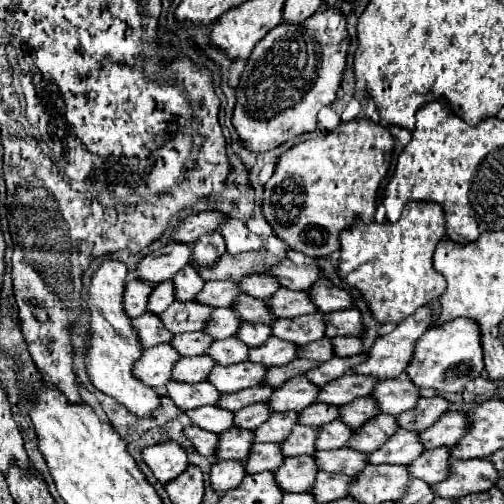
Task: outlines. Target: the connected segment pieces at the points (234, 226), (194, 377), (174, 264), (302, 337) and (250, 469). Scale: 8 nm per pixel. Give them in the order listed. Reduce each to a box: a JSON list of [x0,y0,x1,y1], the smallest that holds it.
[[221,219,263,255],[173,357,215,383],[137,243,191,283],[273,311,325,345],[245,443,283,473]]

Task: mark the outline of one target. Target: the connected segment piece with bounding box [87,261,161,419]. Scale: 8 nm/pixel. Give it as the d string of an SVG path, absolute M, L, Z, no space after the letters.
M105 261L99 271L93 275L89 289L89 311L91 311L91 341L87 349L87 373L93 385L111 395L115 401L125 405L133 415L143 419L153 419L155 411L161 407L161 395L139 383L133 373L133 365L143 355L143 345L139 343L139 335L135 335L133 319L127 317L123 307L123 291L125 291L127 267L119 261Z

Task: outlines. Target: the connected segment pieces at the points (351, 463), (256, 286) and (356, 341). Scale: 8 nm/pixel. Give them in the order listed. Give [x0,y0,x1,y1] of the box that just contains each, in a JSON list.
[[315,447,367,475],[239,275,281,299],[333,337,363,357]]

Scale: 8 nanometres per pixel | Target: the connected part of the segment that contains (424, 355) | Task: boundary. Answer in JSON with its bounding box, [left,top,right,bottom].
[407,319,483,393]

